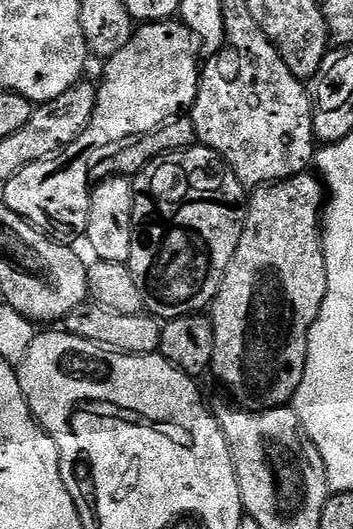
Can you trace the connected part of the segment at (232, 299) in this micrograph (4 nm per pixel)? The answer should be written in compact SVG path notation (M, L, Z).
M313 173L292 175L282 183L256 188L248 196L245 228L239 245L232 248L229 268L224 268L211 304L215 333L211 375L234 395L232 398L240 406L250 411L268 411L271 407L292 404L293 395L303 381L309 334L327 293L327 265L321 244L321 217L326 199L327 192Z

